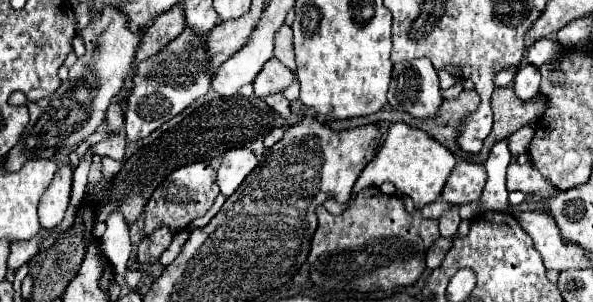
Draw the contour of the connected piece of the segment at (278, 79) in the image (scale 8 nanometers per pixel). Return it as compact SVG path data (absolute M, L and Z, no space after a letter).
M271 58L269 64L265 64L265 70L261 70L257 82L253 82L253 86L257 88L259 98L267 98L269 94L283 92L293 82L295 82L295 72L277 62L277 58Z

